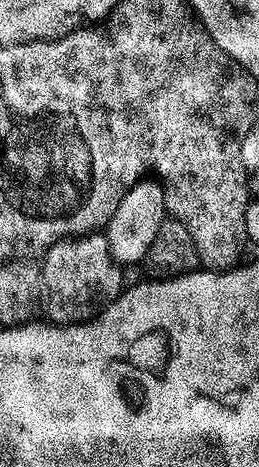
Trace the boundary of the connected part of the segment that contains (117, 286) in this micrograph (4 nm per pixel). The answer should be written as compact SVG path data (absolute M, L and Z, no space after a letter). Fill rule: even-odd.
M93 231L58 241L41 258L44 313L53 324L79 325L98 316L122 294L124 269L110 250L105 232Z

